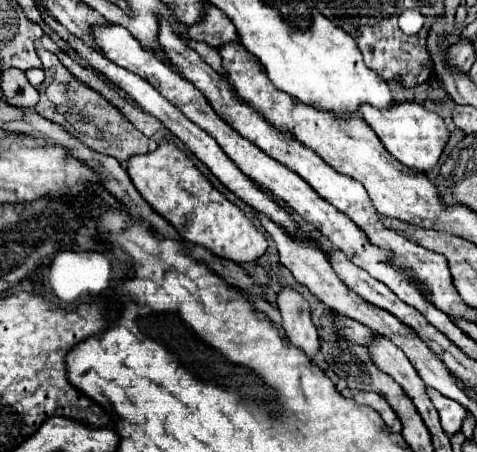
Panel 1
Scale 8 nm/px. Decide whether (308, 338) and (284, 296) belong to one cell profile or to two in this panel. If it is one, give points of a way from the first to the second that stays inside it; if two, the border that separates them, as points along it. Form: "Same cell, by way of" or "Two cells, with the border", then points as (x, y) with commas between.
Same cell, by way of (297, 319)

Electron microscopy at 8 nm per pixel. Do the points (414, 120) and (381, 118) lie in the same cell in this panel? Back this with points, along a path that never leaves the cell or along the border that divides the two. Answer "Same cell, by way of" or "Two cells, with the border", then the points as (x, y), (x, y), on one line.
Same cell, by way of (397, 126)

